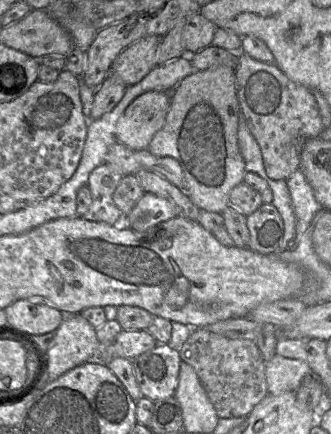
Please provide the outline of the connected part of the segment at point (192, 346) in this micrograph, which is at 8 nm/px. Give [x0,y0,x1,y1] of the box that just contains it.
[179,328,268,418]

